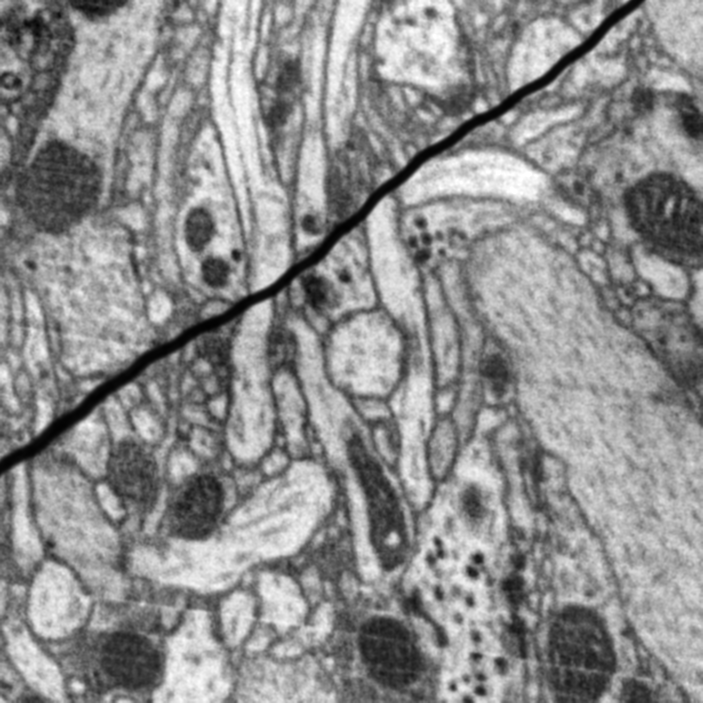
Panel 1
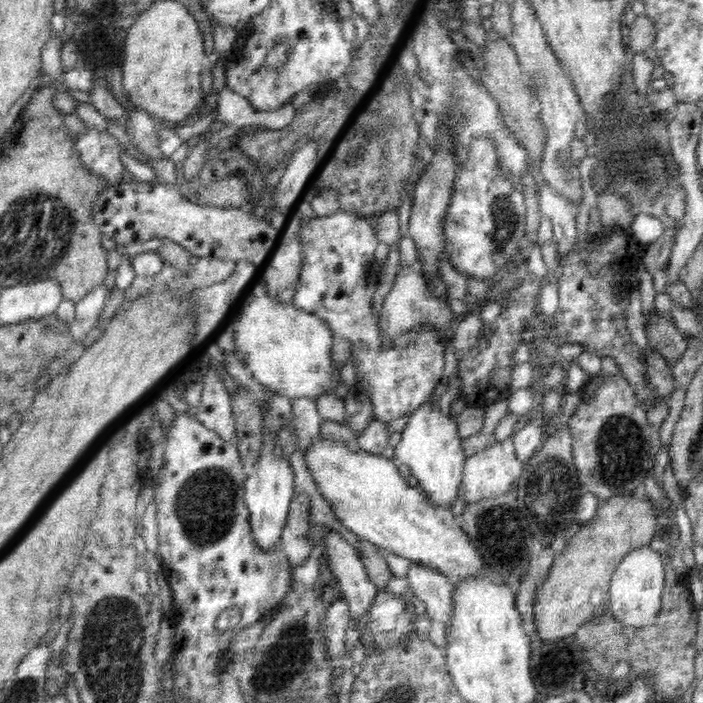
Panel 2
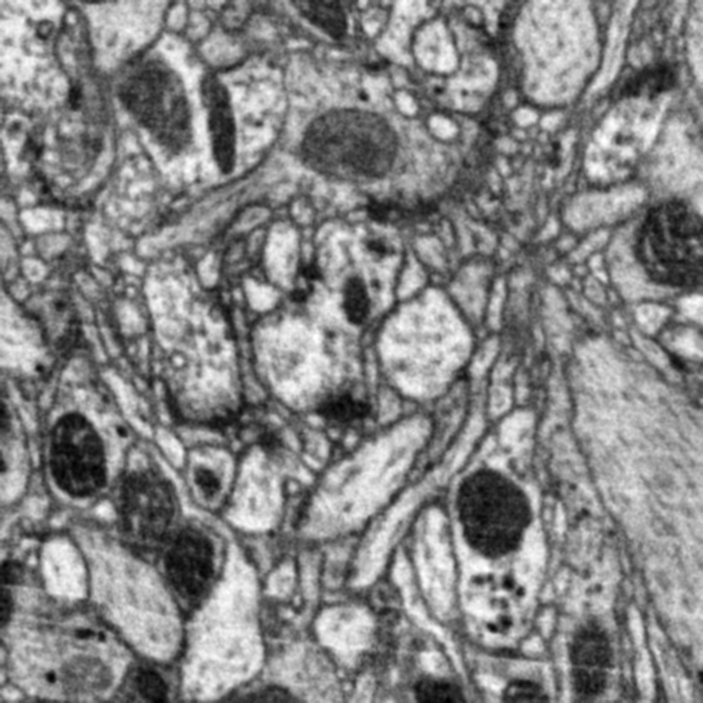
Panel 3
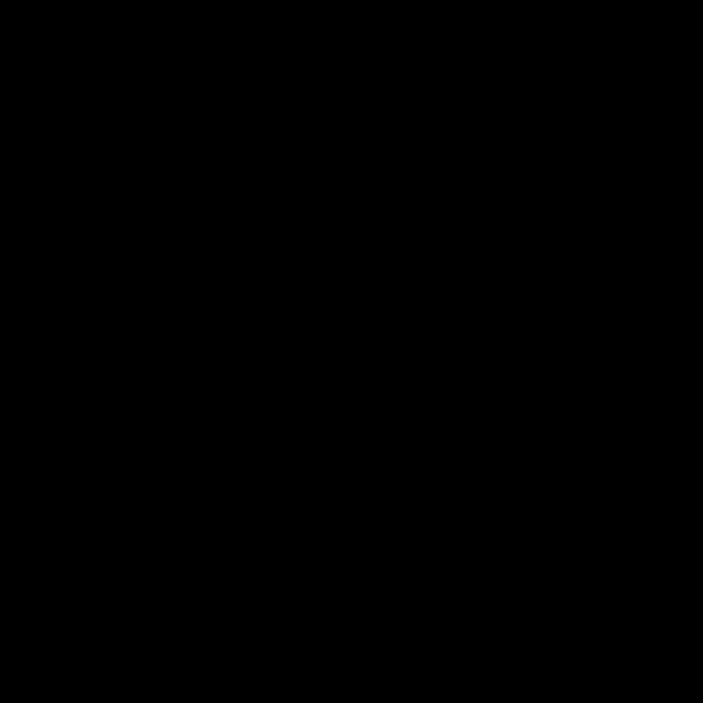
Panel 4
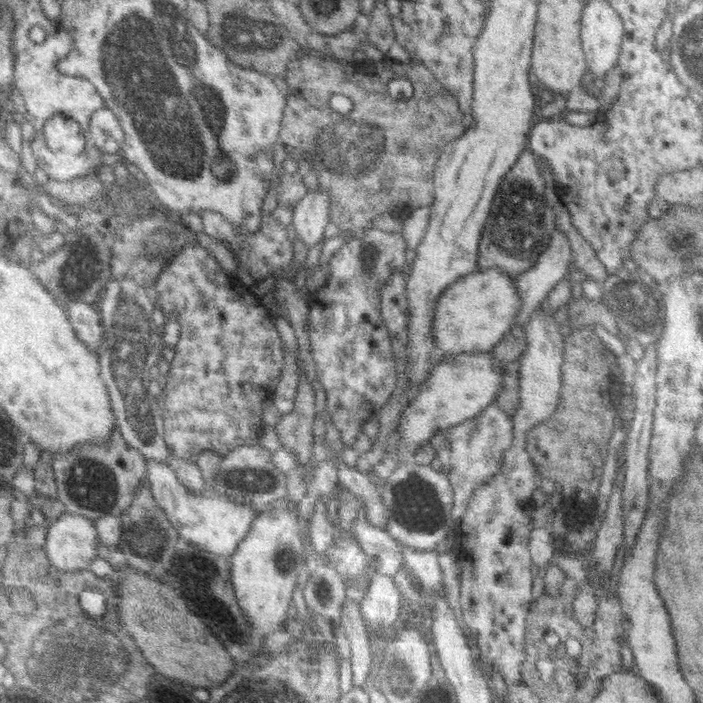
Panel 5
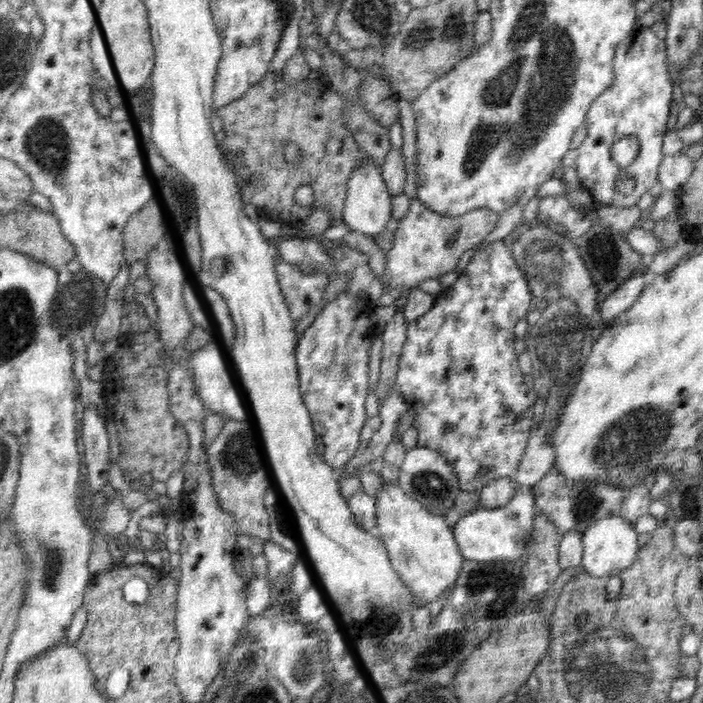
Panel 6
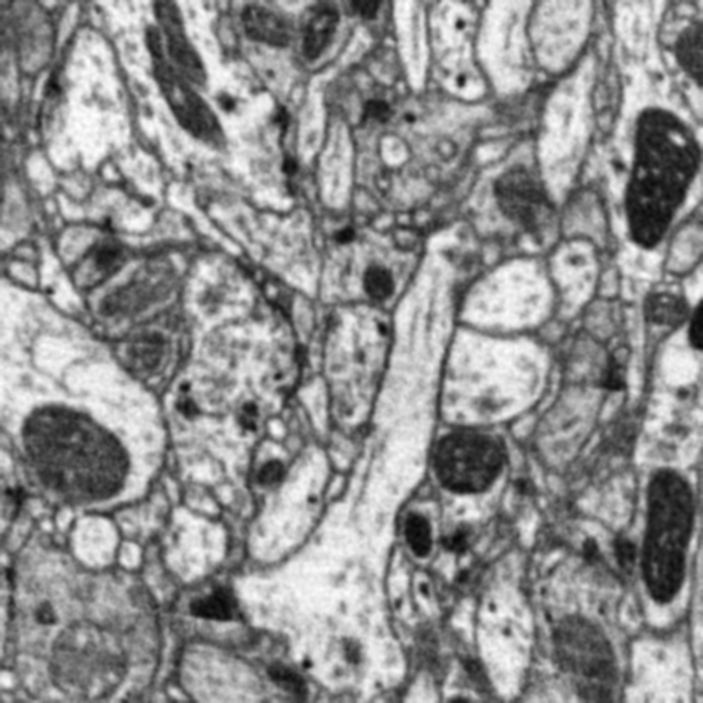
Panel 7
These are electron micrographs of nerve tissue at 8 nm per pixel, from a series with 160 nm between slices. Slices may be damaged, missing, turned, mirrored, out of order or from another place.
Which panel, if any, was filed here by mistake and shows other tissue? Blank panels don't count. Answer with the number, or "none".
none

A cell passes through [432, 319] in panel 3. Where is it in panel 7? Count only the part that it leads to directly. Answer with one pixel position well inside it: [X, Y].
[515, 299]

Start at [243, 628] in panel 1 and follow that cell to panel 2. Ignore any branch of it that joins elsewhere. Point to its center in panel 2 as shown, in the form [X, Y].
[437, 592]

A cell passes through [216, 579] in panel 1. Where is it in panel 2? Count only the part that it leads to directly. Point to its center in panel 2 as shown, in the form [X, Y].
[368, 497]

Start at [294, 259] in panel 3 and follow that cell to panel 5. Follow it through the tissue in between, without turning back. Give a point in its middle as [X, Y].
[311, 214]

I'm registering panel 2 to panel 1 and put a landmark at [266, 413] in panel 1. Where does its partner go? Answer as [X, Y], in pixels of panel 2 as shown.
[422, 417]

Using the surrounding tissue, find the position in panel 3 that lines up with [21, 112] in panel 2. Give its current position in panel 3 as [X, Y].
[696, 93]

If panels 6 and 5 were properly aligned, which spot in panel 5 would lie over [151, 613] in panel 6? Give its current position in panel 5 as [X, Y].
[552, 614]

